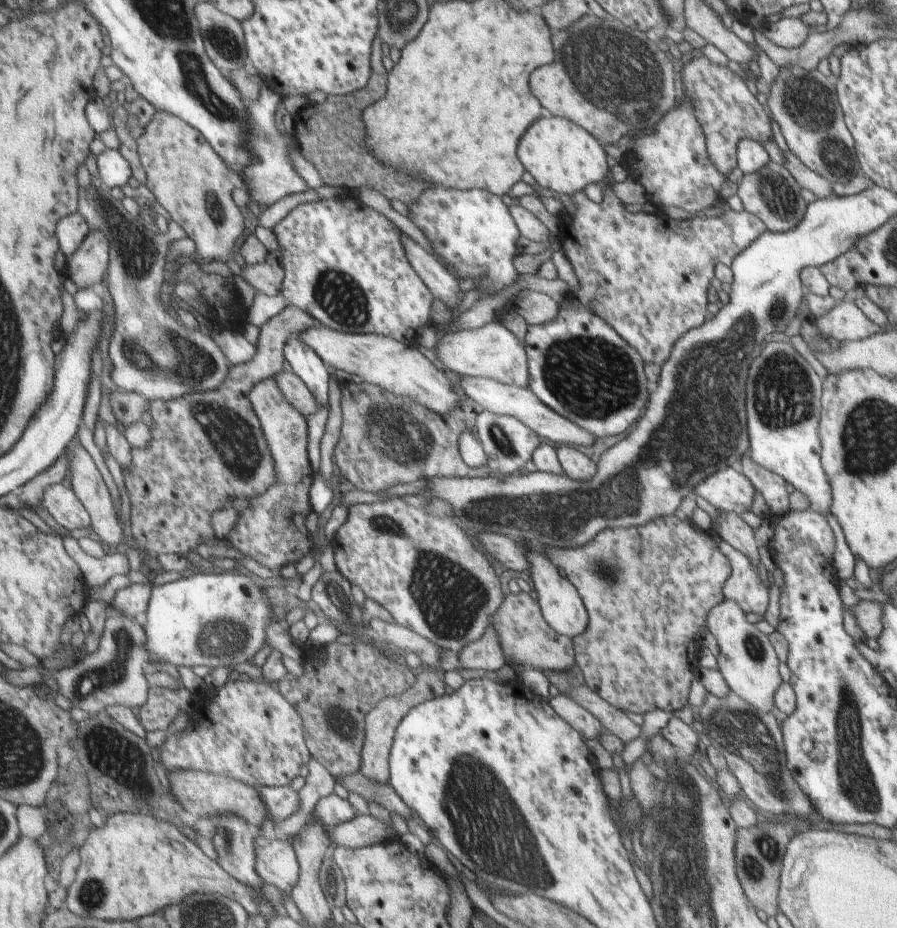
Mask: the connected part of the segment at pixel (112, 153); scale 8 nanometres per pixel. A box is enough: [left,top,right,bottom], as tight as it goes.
[97,149,133,189]

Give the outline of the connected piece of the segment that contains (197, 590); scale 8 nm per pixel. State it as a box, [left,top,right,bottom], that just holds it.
[142,571,273,671]

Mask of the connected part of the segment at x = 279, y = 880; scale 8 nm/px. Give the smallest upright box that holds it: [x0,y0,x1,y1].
[257,837,301,894]

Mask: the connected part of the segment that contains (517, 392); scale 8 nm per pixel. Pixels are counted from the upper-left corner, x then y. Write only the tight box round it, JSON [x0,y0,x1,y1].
[460,377,596,447]

